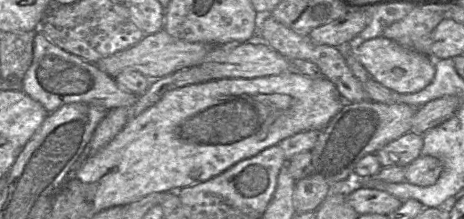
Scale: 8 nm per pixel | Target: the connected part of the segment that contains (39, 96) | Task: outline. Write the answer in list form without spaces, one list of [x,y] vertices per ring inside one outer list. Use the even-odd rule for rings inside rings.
[[[39,30],[34,38],[32,63],[25,73],[22,90],[39,102],[48,113],[71,103],[86,103],[111,110],[117,107],[131,108],[138,96],[122,89],[114,77],[101,71],[95,63],[52,43]]]

